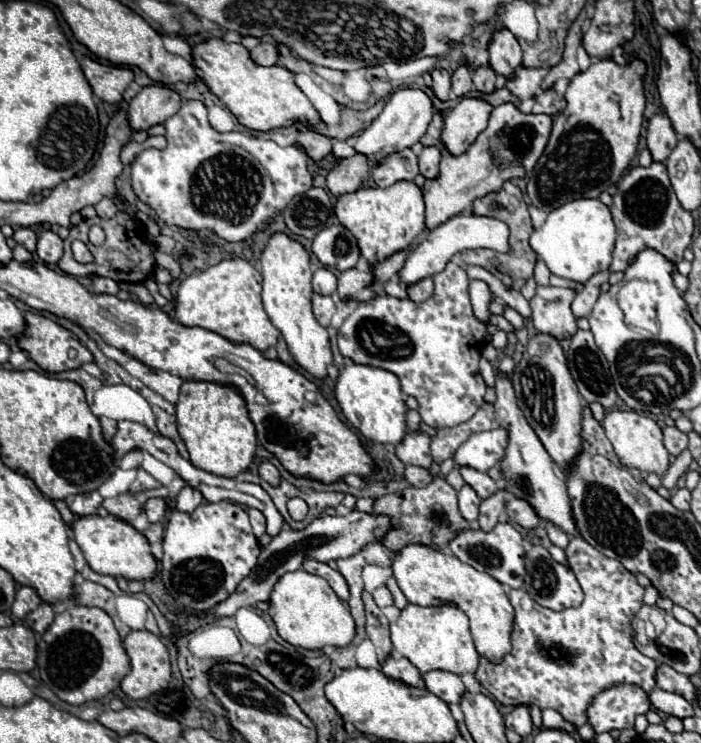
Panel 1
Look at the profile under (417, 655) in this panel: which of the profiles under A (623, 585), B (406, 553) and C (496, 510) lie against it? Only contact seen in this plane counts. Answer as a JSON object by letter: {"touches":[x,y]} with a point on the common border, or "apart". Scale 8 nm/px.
{"A":{"touches":[477,665]},"B":{"touches":[462,611]},"C":"apart"}

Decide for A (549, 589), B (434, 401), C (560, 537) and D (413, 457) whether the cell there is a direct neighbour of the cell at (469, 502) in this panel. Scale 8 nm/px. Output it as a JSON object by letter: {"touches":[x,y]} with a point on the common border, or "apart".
{"A":"apart","B":"apart","C":"apart","D":"apart"}

